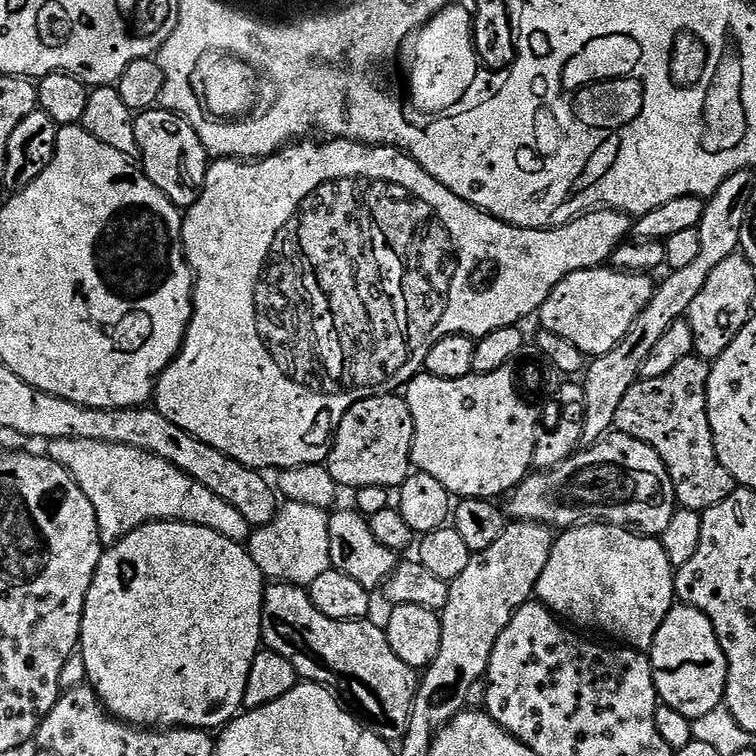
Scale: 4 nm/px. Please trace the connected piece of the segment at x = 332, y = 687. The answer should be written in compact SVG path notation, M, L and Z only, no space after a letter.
M272 582L264 590L260 635L267 651L282 654L301 681L321 684L371 732L399 742L408 729L418 672L390 650L387 631L370 621L326 618L308 597L307 587Z

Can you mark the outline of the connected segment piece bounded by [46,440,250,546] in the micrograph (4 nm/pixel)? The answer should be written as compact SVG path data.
M50 440L46 455L62 465L78 482L82 494L90 498L90 506L94 506L94 514L98 516L100 542L105 546L116 544L134 529L156 520L181 520L183 524L206 526L239 544L244 544L250 535L246 518L234 506L222 502L218 494L206 490L202 482L194 482L178 466L146 450L110 442Z

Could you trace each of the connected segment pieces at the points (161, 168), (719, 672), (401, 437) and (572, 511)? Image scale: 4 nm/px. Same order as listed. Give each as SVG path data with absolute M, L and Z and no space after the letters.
M159 106L149 108L147 112L136 116L134 134L138 138L139 163L144 175L150 182L154 182L154 186L158 186L158 190L162 190L177 208L191 208L204 188L204 179L210 163L208 151L202 146L198 134L194 134L194 130L184 121L183 116L167 112Z
M675 603L666 614L662 626L658 626L658 634L652 640L650 649L652 677L656 694L661 704L668 704L670 710L678 710L686 719L693 721L702 718L702 714L710 714L710 710L724 704L724 691L728 685L728 663L726 654L718 642L718 634L714 634L714 626L702 610L689 604Z
M403 395L371 396L358 402L336 428L326 466L341 489L355 490L366 486L399 489L410 475L414 422Z
M617 431L603 436L596 444L576 451L569 460L554 466L549 472L533 471L514 489L508 502L507 515L516 522L532 520L536 524L546 524L553 530L575 528L577 524L585 522L599 522L627 528L645 538L659 538L666 526L670 526L670 518L678 507L676 491L662 458L658 458L650 446Z

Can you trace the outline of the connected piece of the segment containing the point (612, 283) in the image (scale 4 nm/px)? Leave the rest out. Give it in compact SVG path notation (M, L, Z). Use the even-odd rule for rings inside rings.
M601 266L570 274L562 278L558 286L554 286L554 290L540 308L539 327L550 334L558 334L558 338L566 338L566 342L574 342L574 346L578 346L578 350L582 350L585 357L595 358L606 354L614 350L614 346L618 346L622 338L626 338L630 326L634 326L634 318L638 318L638 314L646 310L654 291L654 280L651 278L653 277L648 274L617 271L611 266Z

